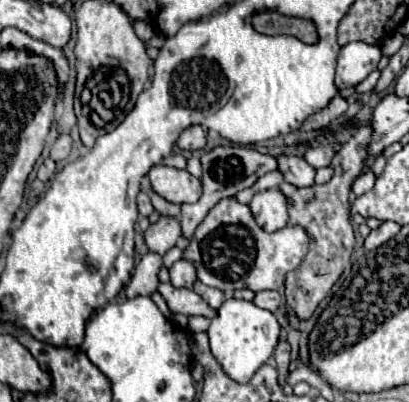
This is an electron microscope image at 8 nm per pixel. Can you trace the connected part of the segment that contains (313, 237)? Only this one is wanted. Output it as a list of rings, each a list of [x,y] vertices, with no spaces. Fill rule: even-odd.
[[[371,121],[363,123],[359,131],[343,145],[333,157],[331,167],[335,175],[329,183],[317,185],[315,189],[297,189],[289,199],[289,225],[301,225],[309,235],[309,251],[303,263],[285,275],[285,301],[297,313],[299,319],[307,321],[313,317],[319,303],[331,293],[331,287],[341,277],[345,265],[355,247],[355,233],[349,221],[349,193],[353,183],[363,175],[367,161],[367,147],[371,143]]]

